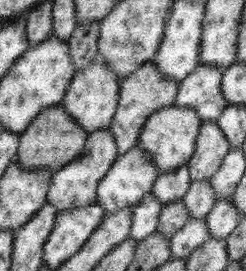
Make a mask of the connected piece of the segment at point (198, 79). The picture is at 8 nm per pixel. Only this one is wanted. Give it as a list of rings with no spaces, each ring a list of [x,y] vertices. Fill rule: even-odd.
[[[200,64],[179,82],[174,105],[193,108],[202,122],[215,122],[228,106],[222,94],[222,77],[222,71]]]

